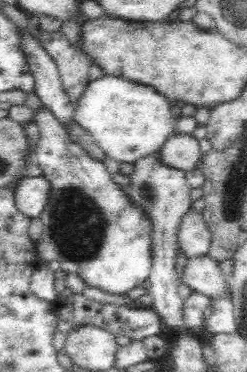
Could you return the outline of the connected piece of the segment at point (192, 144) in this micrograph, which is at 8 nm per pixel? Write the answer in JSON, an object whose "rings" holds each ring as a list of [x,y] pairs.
{"rings":[[[174,133],[160,147],[160,154],[166,164],[186,171],[197,169],[202,157],[200,141],[192,133]]]}

